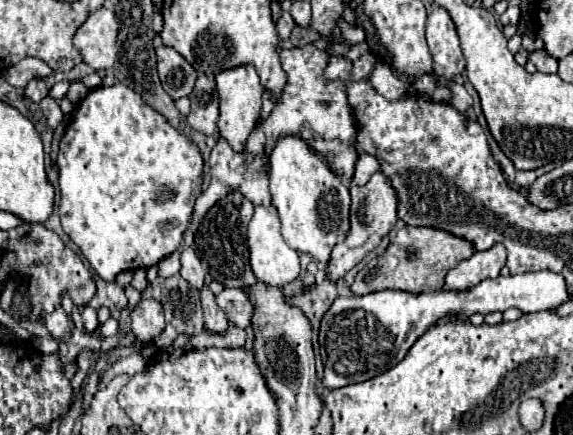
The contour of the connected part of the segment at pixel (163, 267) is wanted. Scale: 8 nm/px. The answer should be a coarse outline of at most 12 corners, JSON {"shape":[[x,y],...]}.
{"shape":[[180,251],[158,263],[158,275],[168,279],[180,271]]}

